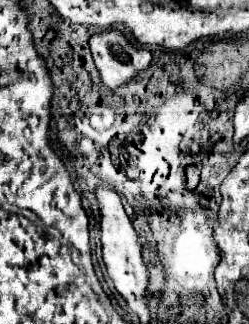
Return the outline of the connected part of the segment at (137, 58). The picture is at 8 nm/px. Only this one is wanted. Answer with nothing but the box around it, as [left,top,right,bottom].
[90,31,150,91]

